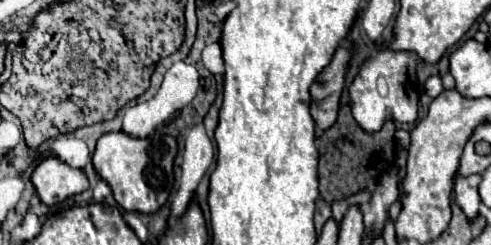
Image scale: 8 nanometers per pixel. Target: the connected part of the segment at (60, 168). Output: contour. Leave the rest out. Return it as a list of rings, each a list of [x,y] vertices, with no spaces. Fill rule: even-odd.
[[[50,156],[42,160],[30,176],[38,198],[46,206],[64,202],[68,196],[80,194],[88,188],[88,180],[82,170],[70,168],[66,162]]]

